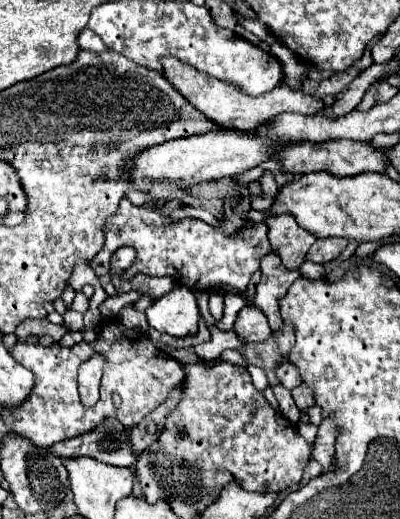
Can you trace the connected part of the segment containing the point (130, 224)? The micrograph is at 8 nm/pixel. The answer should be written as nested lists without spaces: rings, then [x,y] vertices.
[[[127,198],[121,200],[119,210],[105,224],[105,246],[91,260],[91,268],[97,276],[105,276],[109,272],[109,258],[121,246],[131,246],[137,252],[137,259],[131,268],[121,276],[123,280],[131,280],[135,274],[151,274],[151,276],[171,276],[177,284],[191,288],[193,292],[211,292],[217,288],[231,288],[239,294],[247,304],[253,300],[245,296],[249,280],[255,270],[259,270],[259,262],[263,256],[271,252],[267,240],[267,224],[245,224],[235,234],[227,236],[221,228],[205,224],[203,220],[171,220],[171,216],[163,214],[165,200],[157,200],[155,206],[143,208],[131,204]]]

